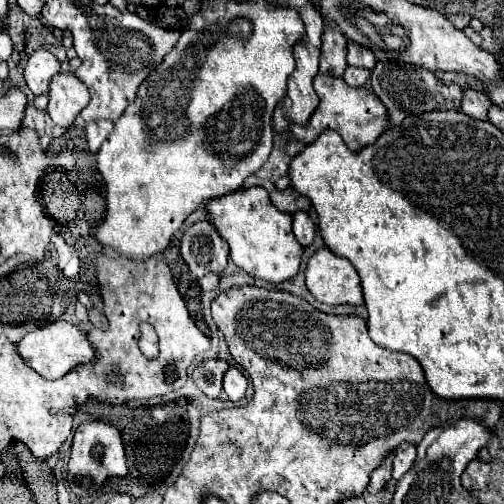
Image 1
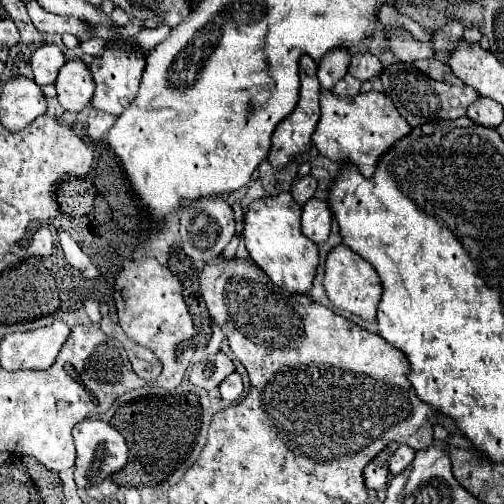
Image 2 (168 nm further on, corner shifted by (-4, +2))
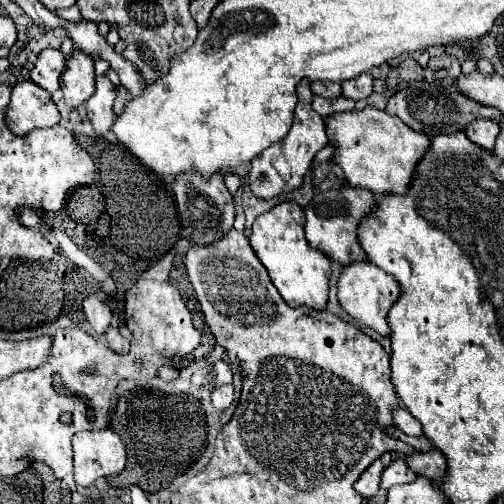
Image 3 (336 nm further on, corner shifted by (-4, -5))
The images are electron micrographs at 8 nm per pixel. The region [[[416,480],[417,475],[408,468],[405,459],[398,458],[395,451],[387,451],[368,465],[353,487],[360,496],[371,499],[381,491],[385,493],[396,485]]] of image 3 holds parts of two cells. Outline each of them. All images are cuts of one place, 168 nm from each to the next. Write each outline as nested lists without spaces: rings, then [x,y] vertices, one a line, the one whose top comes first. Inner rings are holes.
[[[387,451],[382,454],[377,460],[371,462],[364,473],[354,483],[354,490],[363,498],[371,499],[380,494],[380,482],[382,472],[390,466],[390,463],[396,459],[395,451]]]
[[[396,457],[390,463],[390,466],[382,472],[380,491],[385,493],[388,489],[396,487],[396,485],[404,485],[409,482],[415,482],[416,480],[417,475],[408,468],[405,459]]]

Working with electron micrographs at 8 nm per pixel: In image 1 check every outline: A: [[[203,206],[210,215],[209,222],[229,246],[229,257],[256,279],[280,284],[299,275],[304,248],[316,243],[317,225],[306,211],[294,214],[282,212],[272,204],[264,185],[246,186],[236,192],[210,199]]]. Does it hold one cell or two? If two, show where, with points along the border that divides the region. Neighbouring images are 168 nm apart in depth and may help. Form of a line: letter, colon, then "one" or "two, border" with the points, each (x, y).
A: two, border (293, 214), (292, 232), (295, 238), (305, 247)

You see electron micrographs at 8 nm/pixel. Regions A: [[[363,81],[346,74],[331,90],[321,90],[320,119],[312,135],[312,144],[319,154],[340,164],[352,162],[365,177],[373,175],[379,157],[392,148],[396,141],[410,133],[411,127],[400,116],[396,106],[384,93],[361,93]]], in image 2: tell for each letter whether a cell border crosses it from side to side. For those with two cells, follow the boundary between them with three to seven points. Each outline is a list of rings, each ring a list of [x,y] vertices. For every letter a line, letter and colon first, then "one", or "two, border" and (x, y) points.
A: two, border (330, 91), (341, 96), (360, 93)

